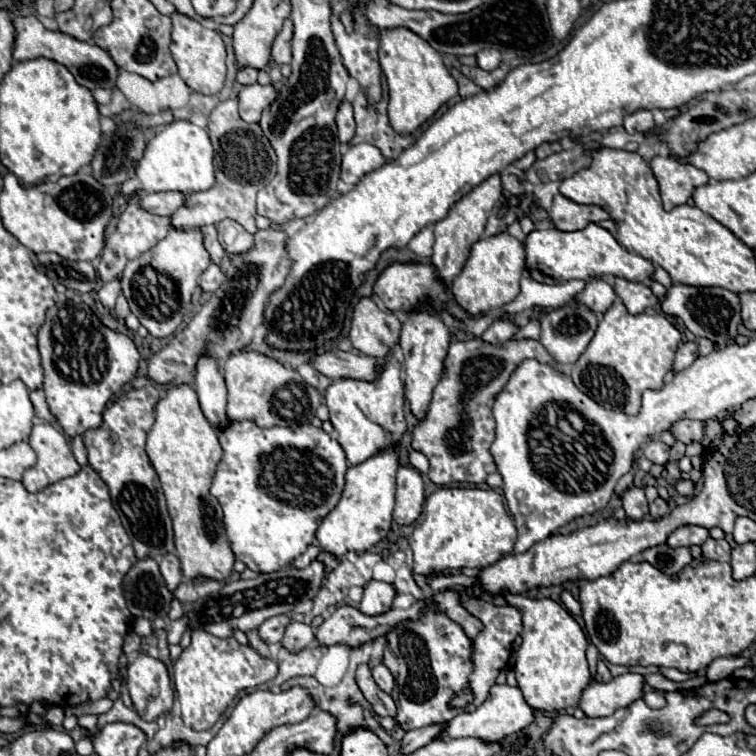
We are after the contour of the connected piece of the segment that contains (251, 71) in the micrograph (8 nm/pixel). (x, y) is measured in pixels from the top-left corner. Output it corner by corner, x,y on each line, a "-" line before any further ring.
239,67
237,69
237,83
241,85
251,85
257,81
257,71
255,67

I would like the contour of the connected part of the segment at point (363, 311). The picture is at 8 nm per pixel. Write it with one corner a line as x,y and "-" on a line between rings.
361,297
351,313
349,339
365,355
385,359
399,341
401,321
393,311
381,309
371,297

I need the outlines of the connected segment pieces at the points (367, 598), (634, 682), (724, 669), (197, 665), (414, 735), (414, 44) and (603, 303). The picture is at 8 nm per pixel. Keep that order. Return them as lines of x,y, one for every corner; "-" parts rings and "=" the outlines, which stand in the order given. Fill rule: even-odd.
371,581
365,587
365,595
363,595
359,609
365,615
381,615
383,611
391,609
395,595
397,595
397,591
393,585
381,583
381,581
=
625,673
609,683
591,681
581,695
581,711
587,717
609,717
619,707
629,707
643,695
643,675
=
737,655
737,657
725,657
725,659
715,659
709,667
707,667
707,679
709,681
721,681
721,679
727,679
731,675
733,669
739,669
739,667
747,667
747,665
753,665
749,657
745,655
=
193,631
191,645
183,649
173,669
173,683
183,721
195,731
211,729
241,689
257,687
277,675
277,663
273,659
259,657
251,647
239,645
233,637
219,639
207,635
207,631
=
429,725
429,727
421,727
421,729
413,729
413,731
407,731
405,737
401,739
401,753
403,755
409,755
413,751
417,751
419,747
427,745
429,741
433,741
439,731
441,731
443,725
=
393,27
379,33
379,61
389,87
389,121
401,135
415,131
457,95
457,83
445,69
443,57
423,37
407,31
407,27
=
595,277
595,279
591,279
589,283
587,283
587,287
577,295
577,301
579,303
583,303
585,307
589,307
591,311
595,311
595,313
605,313
609,307
611,307
611,303
615,301
615,291
613,291
613,287
607,283
607,281
603,281
601,277

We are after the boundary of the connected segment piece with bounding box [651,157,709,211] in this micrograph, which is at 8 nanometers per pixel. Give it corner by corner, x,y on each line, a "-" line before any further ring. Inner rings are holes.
655,157
651,161
651,171
659,181
665,211
671,211
673,207
687,203
693,191
709,181
705,171
693,165
681,165
673,157

